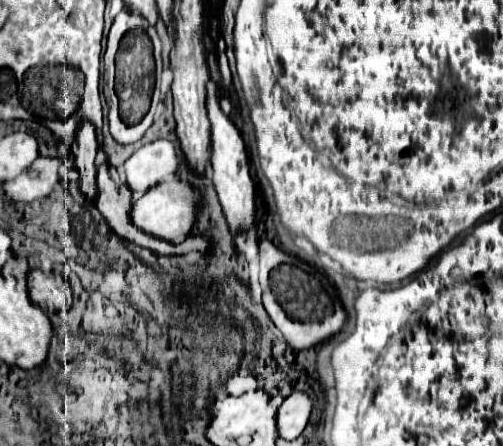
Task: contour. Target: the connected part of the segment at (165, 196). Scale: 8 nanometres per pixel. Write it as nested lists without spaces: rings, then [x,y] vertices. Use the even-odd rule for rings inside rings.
[[[173,177],[169,181],[161,181],[153,185],[141,199],[131,201],[131,223],[143,233],[163,239],[167,243],[183,243],[193,227],[197,207],[199,207],[199,199],[195,195],[195,189],[185,181]]]

